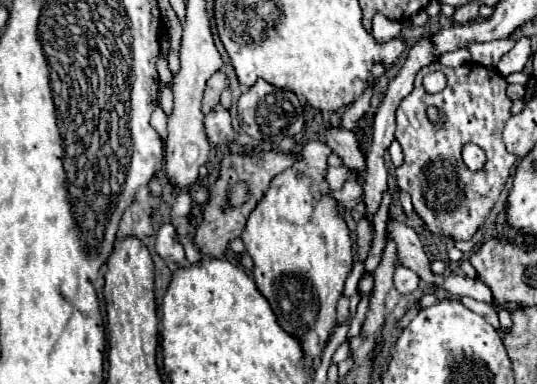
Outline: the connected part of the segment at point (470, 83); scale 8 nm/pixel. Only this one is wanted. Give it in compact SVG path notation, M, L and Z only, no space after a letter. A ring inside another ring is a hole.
M431 62L417 72L413 92L405 96L397 108L395 138L403 146L405 154L405 162L397 168L397 184L411 196L415 212L431 234L453 240L471 240L485 224L509 178L511 166L517 161L503 144L503 126L511 118L511 106L513 102L507 98L507 82L493 68L485 68L475 62L459 68L447 68ZM435 70L441 70L447 76L447 88L431 96L425 94L421 80L425 74ZM427 104L445 112L445 126L435 126L427 120ZM469 142L487 152L487 166L479 172L471 172L461 160L461 146Z

